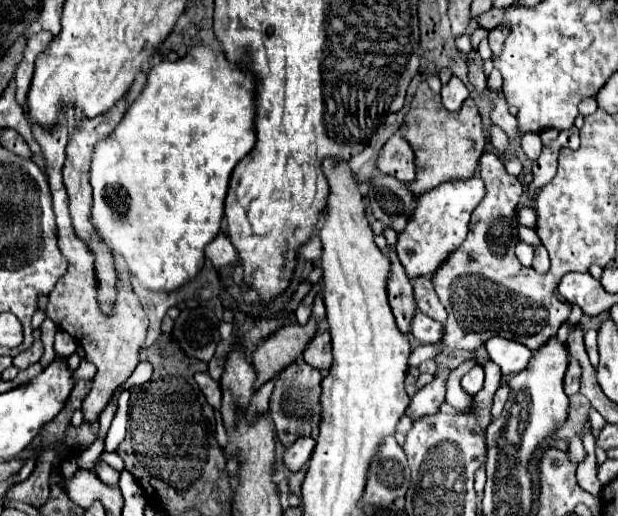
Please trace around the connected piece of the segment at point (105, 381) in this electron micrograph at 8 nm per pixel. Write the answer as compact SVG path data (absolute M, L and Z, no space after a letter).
M66 111L60 112L58 121L52 129L44 129L32 121L32 135L44 155L46 175L48 175L50 191L54 197L54 213L56 213L56 223L58 223L58 245L60 245L60 251L64 253L64 257L68 259L68 271L58 281L54 291L50 293L46 313L56 323L58 329L70 333L78 341L78 345L86 351L86 359L92 361L98 369L96 377L92 381L92 391L88 393L88 397L84 399L84 405L82 405L84 421L92 423L92 421L98 421L100 413L110 403L114 393L124 385L124 381L132 375L132 371L140 363L138 353L146 341L148 315L146 315L142 303L138 301L138 297L134 295L130 279L122 279L120 273L118 273L118 281L116 281L118 295L116 295L116 303L110 309L110 313L104 313L98 305L98 297L96 297L98 279L94 273L94 253L74 233L70 213L68 213L68 197L66 197L66 189L62 183L62 165L64 165L64 157L66 157L64 149L66 149L66 143L69 140Z

